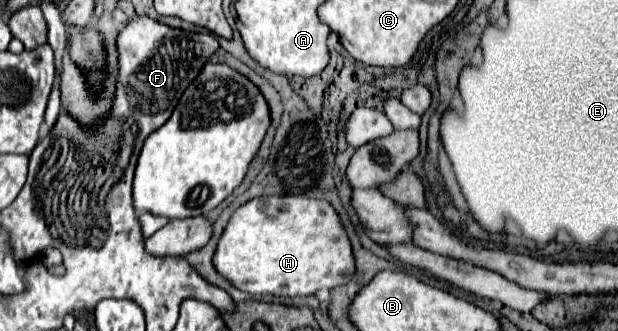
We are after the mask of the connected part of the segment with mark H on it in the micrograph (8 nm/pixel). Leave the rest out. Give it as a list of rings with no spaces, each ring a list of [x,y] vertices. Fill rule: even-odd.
[[[260,196],[236,208],[216,244],[212,264],[222,278],[250,296],[310,296],[320,288],[346,284],[354,274],[350,240],[336,212],[328,202],[306,196]]]

